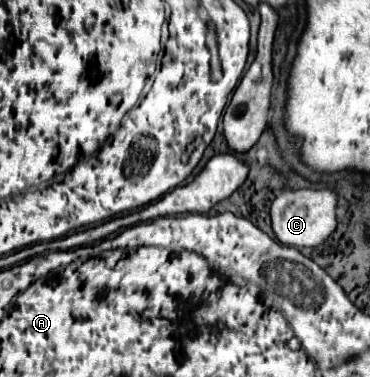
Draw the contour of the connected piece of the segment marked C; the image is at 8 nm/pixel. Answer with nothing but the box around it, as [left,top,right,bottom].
[270,190,336,248]

